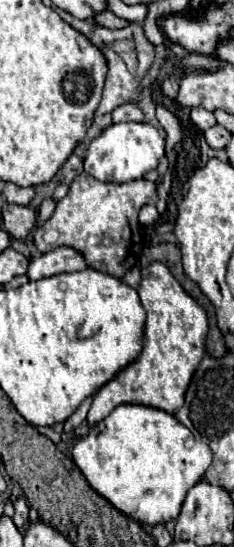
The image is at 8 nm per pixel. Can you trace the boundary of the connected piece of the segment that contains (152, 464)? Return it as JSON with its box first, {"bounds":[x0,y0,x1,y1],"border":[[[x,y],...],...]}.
{"bounds":[72,405,212,527],"border":[[[120,405],[104,421],[90,427],[88,437],[74,445],[72,457],[94,491],[134,521],[154,527],[176,519],[188,489],[204,477],[212,463],[210,447],[188,437],[193,439],[191,431],[166,411]]]}

